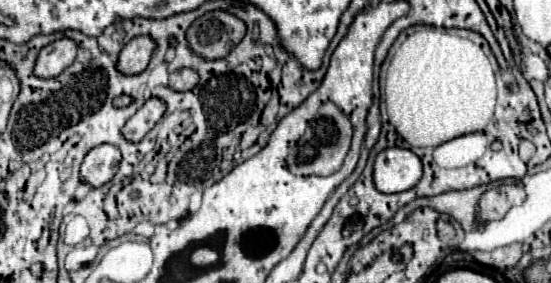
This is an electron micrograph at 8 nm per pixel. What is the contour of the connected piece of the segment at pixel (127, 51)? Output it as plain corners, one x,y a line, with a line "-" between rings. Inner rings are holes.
146,35
134,37
122,49
122,53
118,57
118,69
122,69
122,73
130,73
130,75
142,73
146,69
146,65
150,63
154,51
156,51
156,43
152,37
146,37

